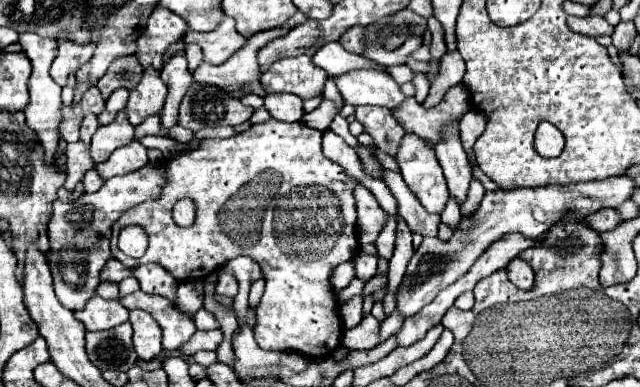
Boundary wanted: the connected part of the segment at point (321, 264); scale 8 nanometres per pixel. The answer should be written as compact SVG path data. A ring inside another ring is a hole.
M268 119L230 139L204 139L198 149L166 159L166 183L162 193L156 199L130 207L112 225L112 255L128 269L142 263L158 263L178 281L206 279L230 259L248 255L262 267L266 279L266 291L256 309L254 337L258 345L266 351L296 351L310 359L328 357L340 345L344 331L330 277L336 265L354 259L358 253L356 203L352 197L356 179L348 177L340 165L326 159L320 145L322 133L318 129L312 129L302 121L284 123ZM180 197L192 197L198 209L196 221L188 229L182 229L172 221L172 207ZM126 225L142 225L150 237L146 255L140 259L132 259L118 249L118 233Z

